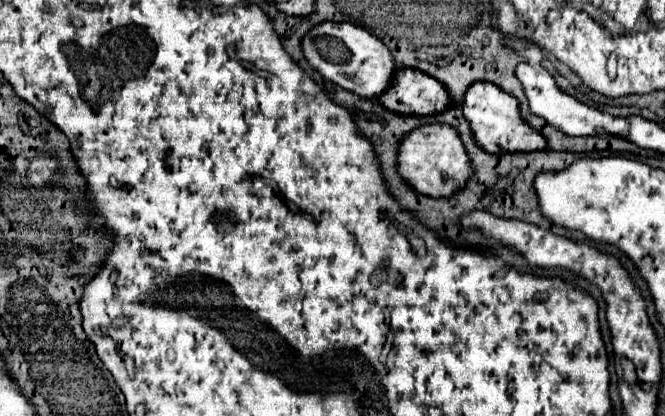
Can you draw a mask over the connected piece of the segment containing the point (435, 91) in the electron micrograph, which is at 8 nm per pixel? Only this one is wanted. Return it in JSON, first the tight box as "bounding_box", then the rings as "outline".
{"bounding_box":[377,68,449,116],"outline":[[[399,68],[395,70],[395,80],[391,80],[391,88],[383,96],[377,96],[377,102],[391,112],[427,116],[443,112],[449,106],[449,94],[443,84],[425,72]]]}

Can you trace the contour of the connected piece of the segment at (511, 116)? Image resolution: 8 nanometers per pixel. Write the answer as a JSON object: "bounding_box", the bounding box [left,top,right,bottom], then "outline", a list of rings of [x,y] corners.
{"bounding_box":[463,82,545,154],"outline":[[[475,82],[471,84],[471,88],[467,88],[467,92],[463,94],[463,116],[471,126],[471,132],[475,136],[477,146],[481,146],[485,152],[489,154],[503,154],[503,152],[519,152],[519,150],[543,150],[545,138],[535,132],[533,128],[529,128],[521,116],[519,116],[519,108],[517,108],[517,100],[509,94],[505,94],[503,90],[499,90],[495,84],[491,82]]]}

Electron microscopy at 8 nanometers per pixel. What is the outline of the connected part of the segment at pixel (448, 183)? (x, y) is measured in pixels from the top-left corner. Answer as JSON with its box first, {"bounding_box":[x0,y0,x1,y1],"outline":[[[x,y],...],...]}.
{"bounding_box":[397,124,471,196],"outline":[[[425,124],[407,132],[397,148],[397,172],[419,194],[425,196],[451,196],[465,186],[471,176],[469,156],[455,128],[449,124]]]}

